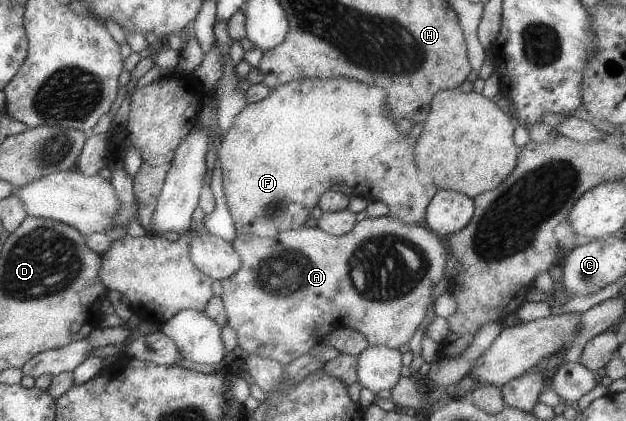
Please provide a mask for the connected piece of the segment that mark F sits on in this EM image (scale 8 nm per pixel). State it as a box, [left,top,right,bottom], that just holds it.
[212,78,438,238]

